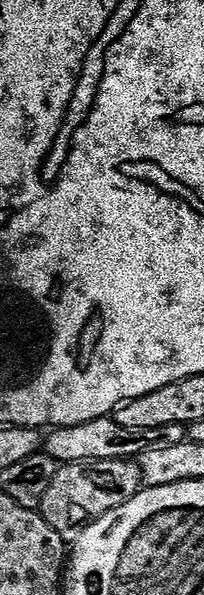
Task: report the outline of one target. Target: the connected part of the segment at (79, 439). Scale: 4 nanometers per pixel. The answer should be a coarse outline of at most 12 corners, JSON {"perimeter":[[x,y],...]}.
{"perimeter":[[106,415],[53,427],[43,451],[60,464],[136,458],[182,442],[182,424],[122,426]]}

